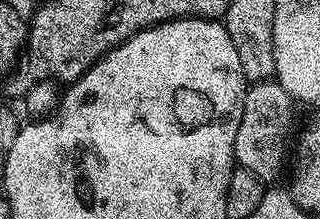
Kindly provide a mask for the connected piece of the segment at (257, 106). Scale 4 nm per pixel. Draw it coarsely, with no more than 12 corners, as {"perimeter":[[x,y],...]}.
{"perimeter":[[252,84],[235,133],[237,167],[273,181],[285,163],[295,100]]}

